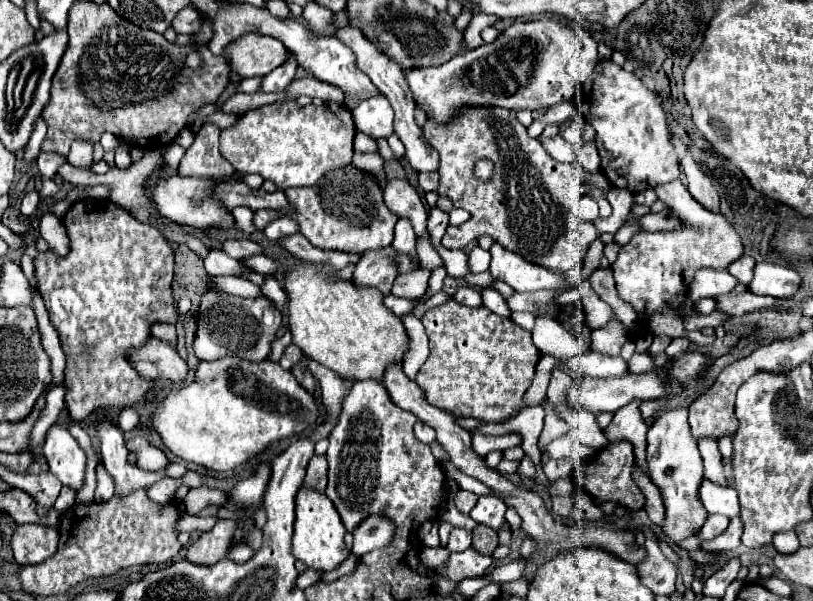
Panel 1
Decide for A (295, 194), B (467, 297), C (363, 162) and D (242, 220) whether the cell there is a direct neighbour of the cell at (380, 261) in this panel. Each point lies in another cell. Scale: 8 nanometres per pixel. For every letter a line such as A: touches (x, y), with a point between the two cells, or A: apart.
A: touches (376, 249)
B: apart
C: apart
D: apart

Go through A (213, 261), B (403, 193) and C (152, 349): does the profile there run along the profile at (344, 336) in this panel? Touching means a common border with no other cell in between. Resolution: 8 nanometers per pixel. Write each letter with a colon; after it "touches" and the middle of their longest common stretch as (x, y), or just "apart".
A: apart
B: apart
C: apart

